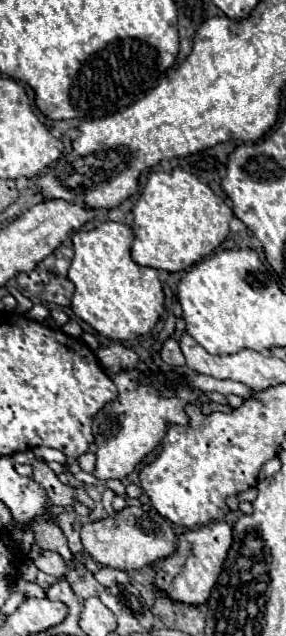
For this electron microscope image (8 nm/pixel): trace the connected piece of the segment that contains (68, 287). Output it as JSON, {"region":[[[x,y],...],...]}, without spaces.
{"region":[[[61,244],[53,254],[35,266],[31,272],[21,272],[17,284],[29,294],[29,298],[43,304],[69,306],[75,286],[67,278],[67,270],[73,260],[73,250]]]}

